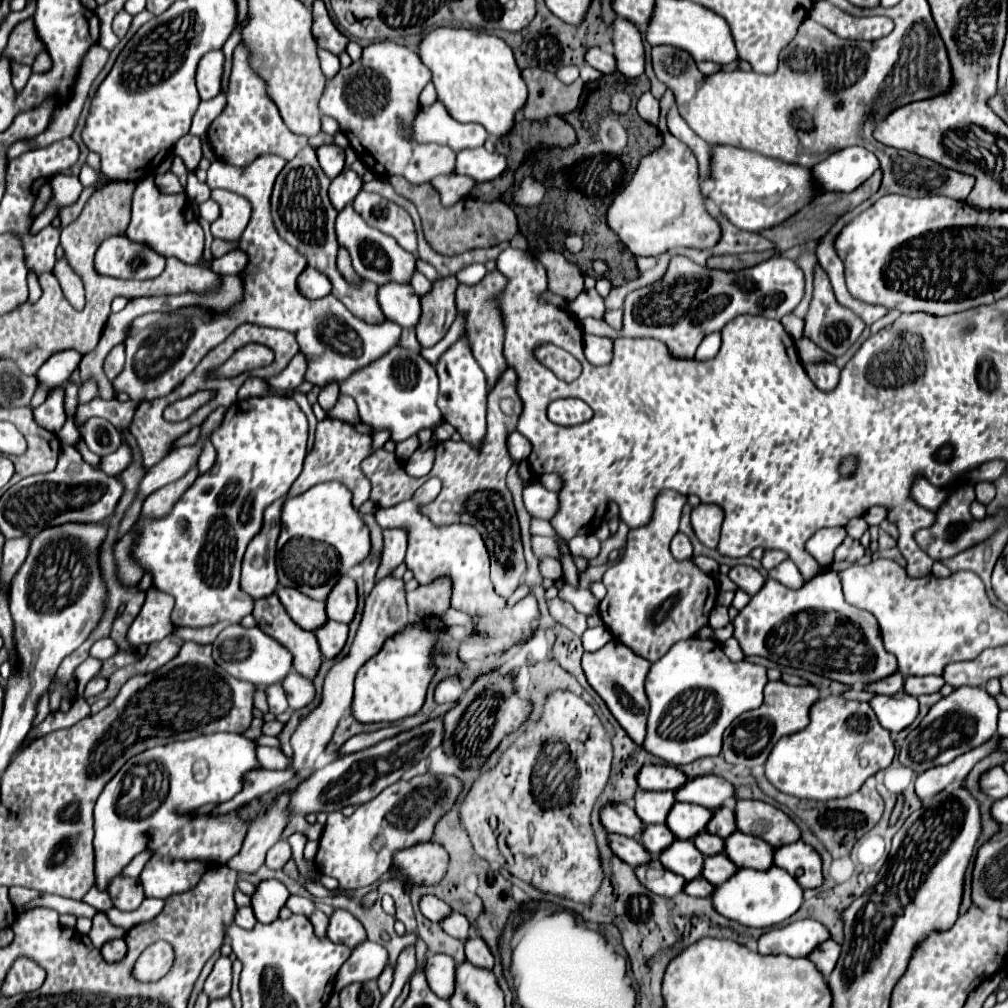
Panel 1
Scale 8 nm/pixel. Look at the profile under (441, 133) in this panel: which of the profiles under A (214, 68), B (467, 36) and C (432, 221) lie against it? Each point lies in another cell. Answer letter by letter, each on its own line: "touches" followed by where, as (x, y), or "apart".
A: apart
B: touches (463, 122)
C: apart

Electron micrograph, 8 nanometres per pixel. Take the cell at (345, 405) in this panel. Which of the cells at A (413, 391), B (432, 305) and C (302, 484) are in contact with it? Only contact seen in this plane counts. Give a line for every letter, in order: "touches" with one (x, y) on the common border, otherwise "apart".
A: touches (355, 404)
B: apart
C: touches (340, 420)

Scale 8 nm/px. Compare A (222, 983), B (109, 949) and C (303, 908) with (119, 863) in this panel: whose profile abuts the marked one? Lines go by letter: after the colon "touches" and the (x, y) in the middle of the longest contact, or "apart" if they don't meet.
A: apart
B: apart
C: apart

